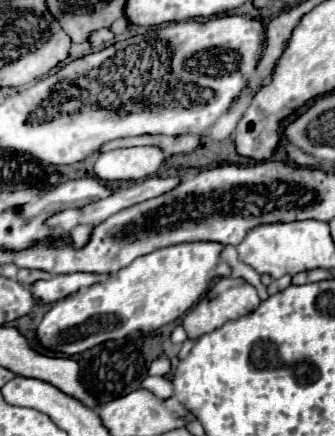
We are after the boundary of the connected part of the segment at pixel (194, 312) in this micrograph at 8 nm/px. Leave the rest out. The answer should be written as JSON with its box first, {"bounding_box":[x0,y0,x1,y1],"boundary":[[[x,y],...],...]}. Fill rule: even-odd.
{"bounding_box":[183,277,261,339],"boundary":[[[221,277],[217,279],[209,291],[199,299],[199,303],[189,309],[183,317],[183,327],[187,331],[187,335],[191,339],[195,337],[201,337],[205,333],[211,333],[215,329],[219,329],[221,325],[225,325],[227,321],[233,321],[233,319],[239,319],[251,311],[255,311],[259,307],[261,299],[257,295],[257,289],[253,285],[249,285],[245,279],[233,279],[233,277]]]}

